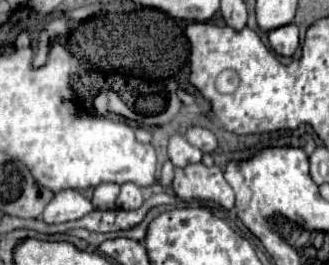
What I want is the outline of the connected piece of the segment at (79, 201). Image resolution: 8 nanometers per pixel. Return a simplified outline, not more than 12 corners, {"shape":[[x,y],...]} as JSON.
{"shape":[[61,191],[45,207],[42,219],[57,224],[93,211],[77,191]]}

